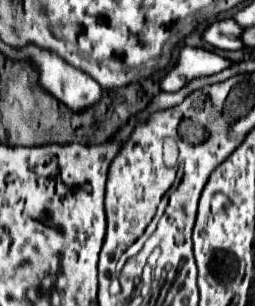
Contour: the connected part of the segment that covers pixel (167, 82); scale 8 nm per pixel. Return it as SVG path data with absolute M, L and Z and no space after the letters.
M181 46L179 60L161 78L161 90L175 92L181 86L185 86L191 78L217 74L223 68L227 68L229 64L231 62L227 58L221 58L219 54L215 54L211 50L203 50L203 48L195 48L195 46Z

